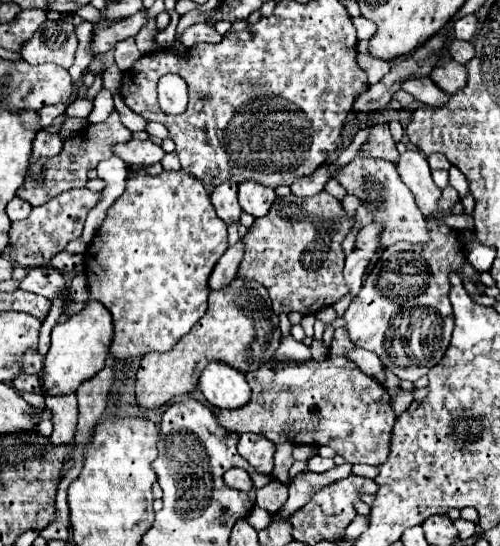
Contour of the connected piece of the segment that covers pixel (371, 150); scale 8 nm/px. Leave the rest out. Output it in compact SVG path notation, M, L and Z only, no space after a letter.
M385 123L373 125L369 129L369 137L365 141L365 145L361 147L363 157L375 157L375 159L387 159L391 163L399 161L399 151L395 147L395 141L389 133L389 127Z

